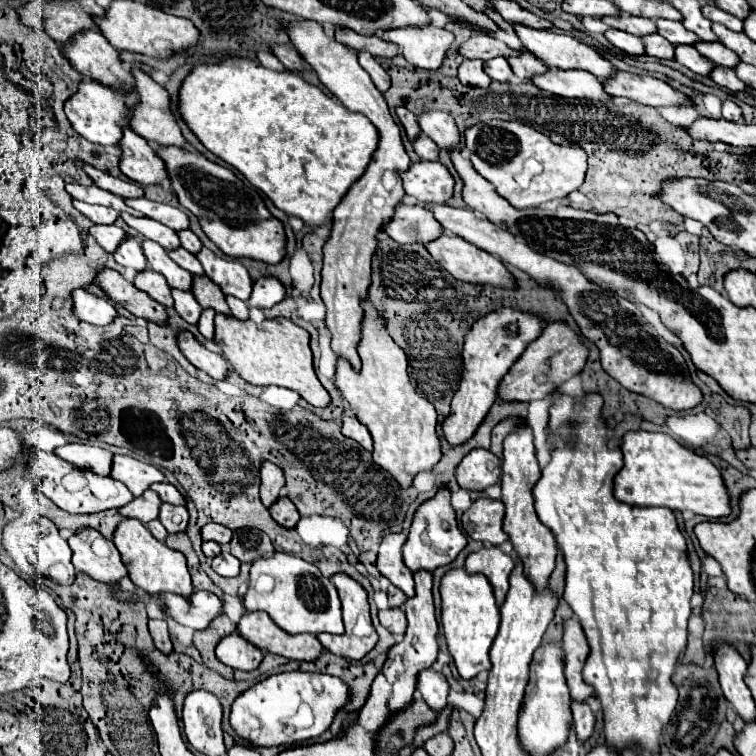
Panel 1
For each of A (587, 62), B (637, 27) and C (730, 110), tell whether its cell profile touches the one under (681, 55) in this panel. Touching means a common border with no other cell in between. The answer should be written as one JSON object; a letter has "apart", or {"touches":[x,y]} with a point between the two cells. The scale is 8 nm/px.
{"A":"apart","B":"apart","C":"apart"}

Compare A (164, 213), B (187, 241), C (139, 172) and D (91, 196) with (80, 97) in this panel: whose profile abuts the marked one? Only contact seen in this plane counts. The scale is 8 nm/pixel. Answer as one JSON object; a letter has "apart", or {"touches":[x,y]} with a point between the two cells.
{"A":"apart","B":"apart","C":{"touches":[120,135]},"D":"apart"}

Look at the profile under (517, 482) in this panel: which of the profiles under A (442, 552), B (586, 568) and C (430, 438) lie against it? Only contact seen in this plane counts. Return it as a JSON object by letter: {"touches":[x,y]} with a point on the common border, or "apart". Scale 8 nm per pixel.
{"A":"apart","B":{"touches":[538,515]},"C":"apart"}

